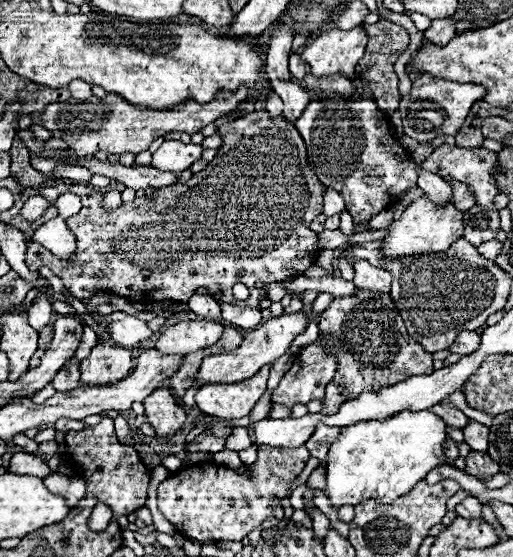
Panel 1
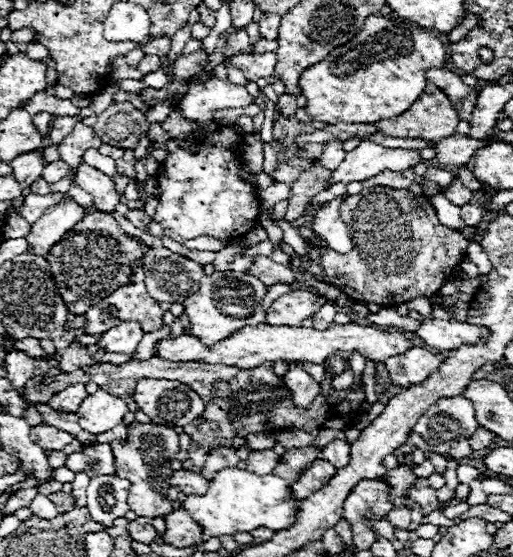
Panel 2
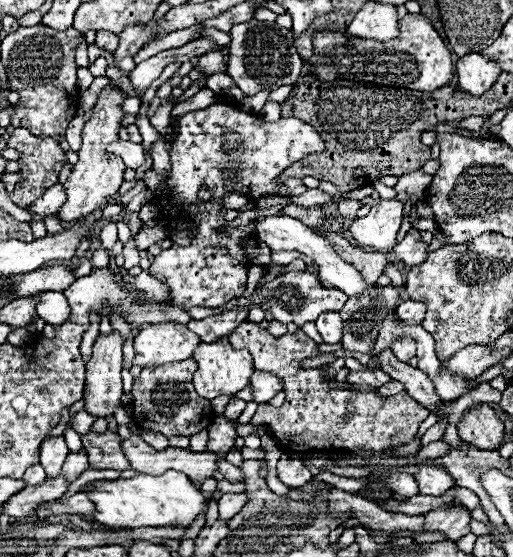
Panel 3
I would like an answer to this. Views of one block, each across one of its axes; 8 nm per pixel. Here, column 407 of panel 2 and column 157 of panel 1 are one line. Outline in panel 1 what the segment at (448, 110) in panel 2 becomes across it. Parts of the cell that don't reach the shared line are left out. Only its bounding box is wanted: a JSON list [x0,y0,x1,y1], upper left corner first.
[42,88,248,156]

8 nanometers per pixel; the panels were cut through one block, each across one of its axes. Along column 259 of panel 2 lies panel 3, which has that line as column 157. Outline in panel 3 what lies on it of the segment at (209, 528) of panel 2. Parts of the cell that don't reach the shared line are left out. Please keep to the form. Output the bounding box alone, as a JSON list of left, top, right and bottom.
[86,470,210,528]

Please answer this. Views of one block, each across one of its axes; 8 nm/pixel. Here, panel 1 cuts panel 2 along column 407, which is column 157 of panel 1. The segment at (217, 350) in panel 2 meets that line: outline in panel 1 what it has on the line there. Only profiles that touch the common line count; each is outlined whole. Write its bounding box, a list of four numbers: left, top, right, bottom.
[154,320,222,354]

